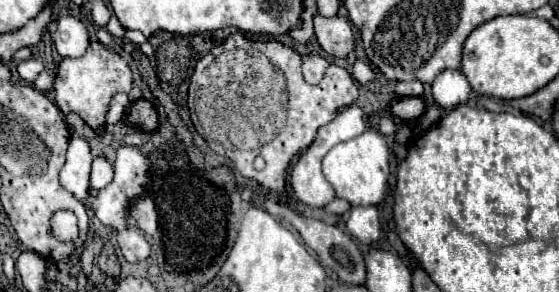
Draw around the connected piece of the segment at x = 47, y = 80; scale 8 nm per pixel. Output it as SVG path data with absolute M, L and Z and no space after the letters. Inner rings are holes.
M48 71L40 73L40 75L36 77L36 81L34 81L34 87L36 87L38 91L42 91L42 93L52 91L52 85L54 85L54 77L52 77L52 73L48 73Z

